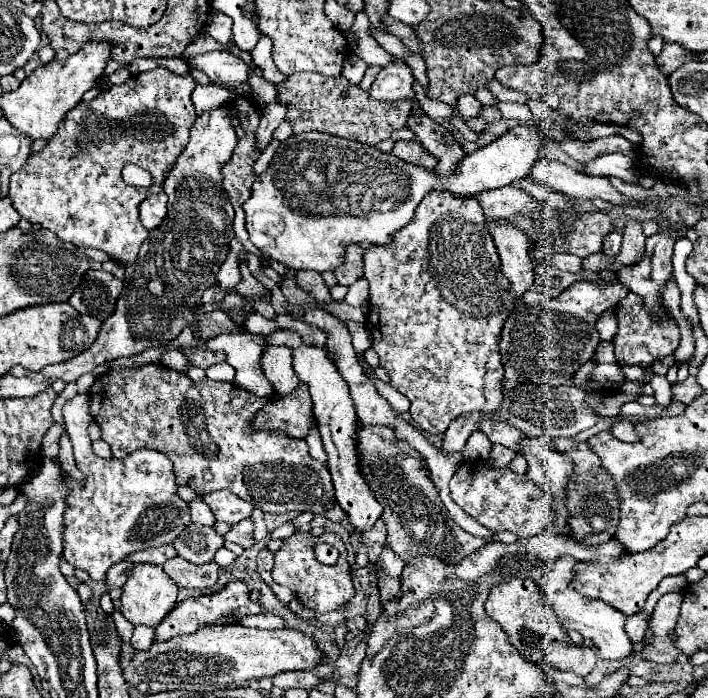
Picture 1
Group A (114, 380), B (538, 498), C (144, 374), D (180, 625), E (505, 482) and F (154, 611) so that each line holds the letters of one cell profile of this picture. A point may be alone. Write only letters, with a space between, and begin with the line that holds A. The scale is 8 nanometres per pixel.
A C
B E
D
F

